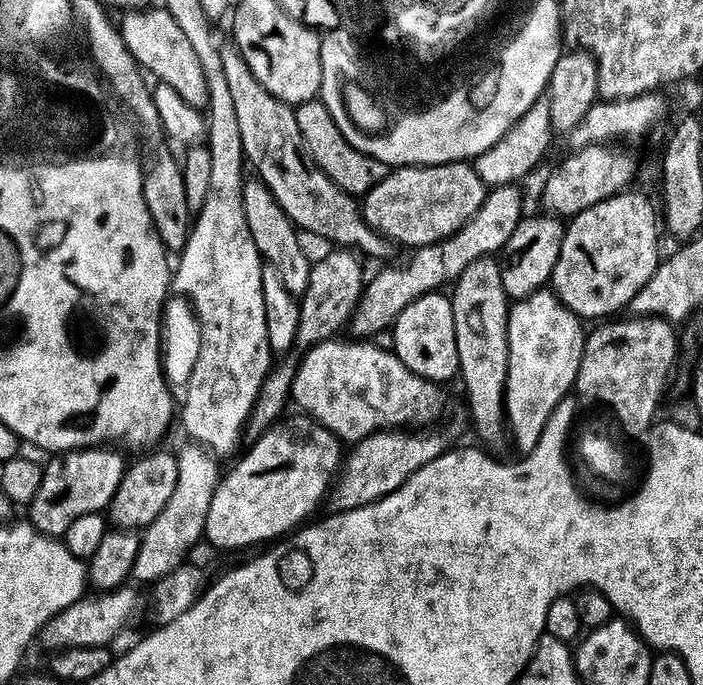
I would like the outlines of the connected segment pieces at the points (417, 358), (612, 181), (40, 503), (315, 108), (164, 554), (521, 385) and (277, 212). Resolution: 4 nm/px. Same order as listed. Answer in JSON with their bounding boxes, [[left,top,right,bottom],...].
[[391,291,460,382],[540,143,636,218],[27,446,126,537],[294,98,389,198],[132,442,222,581],[504,290,586,454],[243,178,311,297]]

